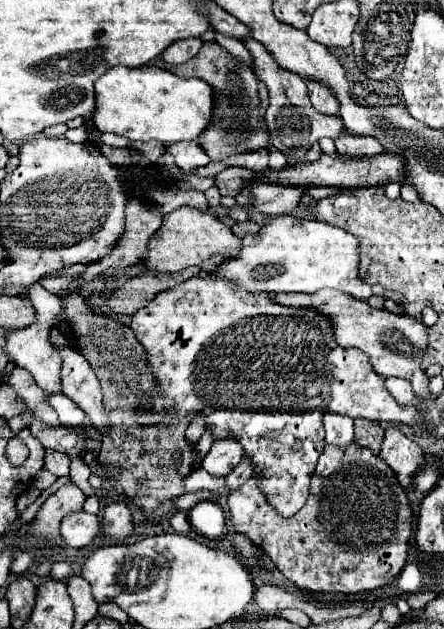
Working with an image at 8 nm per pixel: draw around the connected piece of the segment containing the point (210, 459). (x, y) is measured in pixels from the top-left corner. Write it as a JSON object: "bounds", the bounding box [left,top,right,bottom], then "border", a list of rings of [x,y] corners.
{"bounds":[201,439,243,477],"border":[[[221,439],[213,443],[201,465],[213,477],[225,477],[235,465],[239,465],[239,459],[243,459],[241,443],[235,439]]]}

